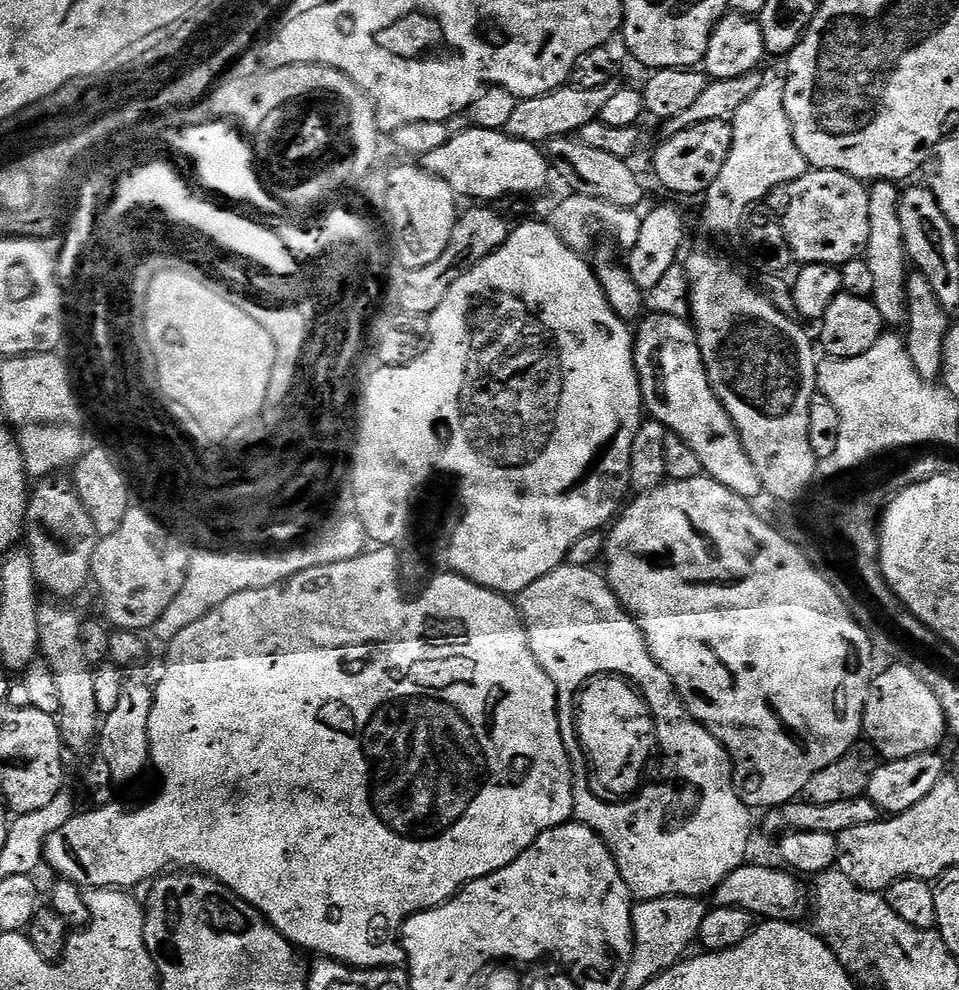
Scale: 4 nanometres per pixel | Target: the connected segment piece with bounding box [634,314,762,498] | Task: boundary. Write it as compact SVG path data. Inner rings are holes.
M659 314L645 315L639 321L638 327L634 332L636 373L640 379L640 393L644 396L644 408L647 415L653 420L662 422L671 435L681 436L686 442L686 446L690 446L690 450L694 450L694 454L698 454L698 462L702 462L704 472L713 480L734 490L734 494L745 498L761 495L762 485L758 470L754 466L754 462L750 462L730 414L726 414L722 402L714 394L708 381L702 354L698 350L696 329L687 319Z

